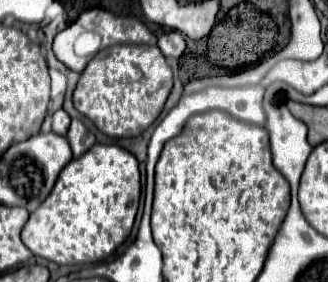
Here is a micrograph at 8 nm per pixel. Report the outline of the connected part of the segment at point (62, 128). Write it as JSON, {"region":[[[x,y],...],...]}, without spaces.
{"region":[[[64,110],[54,112],[54,116],[52,116],[52,132],[64,136],[68,132],[68,126],[70,126],[70,116]]]}

